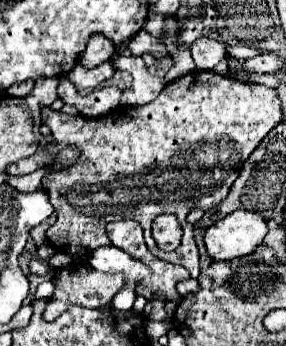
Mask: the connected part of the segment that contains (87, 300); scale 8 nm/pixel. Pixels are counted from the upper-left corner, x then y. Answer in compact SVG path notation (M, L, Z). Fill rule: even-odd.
M83 262L83 264L71 264L71 266L59 268L53 278L53 284L55 284L55 292L43 312L43 320L47 322L55 320L63 310L67 310L73 304L83 306L83 308L99 308L99 306L109 304L113 296L121 290L121 274L103 274L91 268L87 262Z

